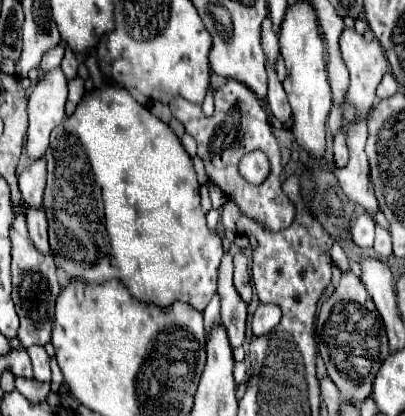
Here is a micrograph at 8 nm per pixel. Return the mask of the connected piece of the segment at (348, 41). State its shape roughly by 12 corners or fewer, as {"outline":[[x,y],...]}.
{"outline":[[342,31],[348,101],[366,117],[388,59],[376,39]]}

